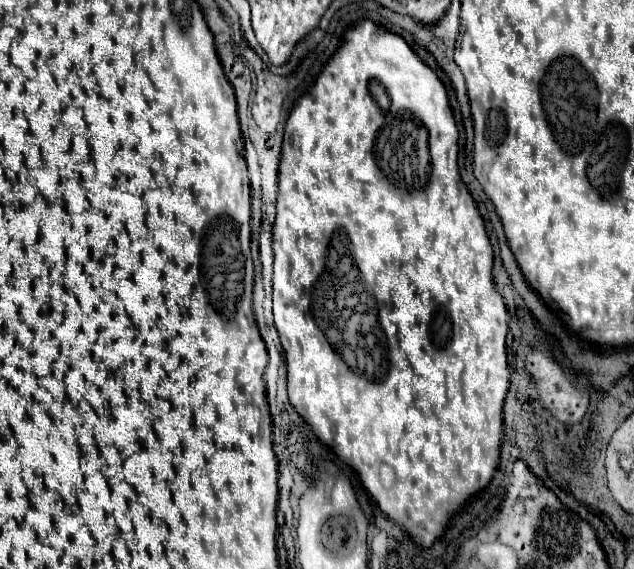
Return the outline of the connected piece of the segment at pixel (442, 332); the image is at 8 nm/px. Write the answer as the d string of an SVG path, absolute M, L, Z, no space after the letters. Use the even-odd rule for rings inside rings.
M360 20L356 26L348 28L348 32L344 34L344 40L340 44L340 48L332 54L332 58L324 64L320 76L316 78L314 86L310 88L310 92L306 92L302 98L298 98L290 110L290 116L286 120L286 132L284 132L284 142L282 142L282 158L280 158L280 182L278 182L278 198L276 198L276 222L274 222L274 324L286 354L286 368L288 368L288 398L294 406L294 410L314 428L314 434L326 444L330 446L338 458L342 462L346 462L348 466L352 466L362 480L362 486L366 488L366 492L372 496L372 500L380 506L380 510L398 526L402 526L412 538L414 542L422 544L422 546L432 546L432 542L442 536L448 518L454 514L454 510L458 510L468 496L472 496L474 492L478 492L480 488L484 488L490 480L492 474L498 466L498 454L500 454L500 440L502 440L502 406L504 406L504 398L508 394L508 386L510 386L510 372L508 372L508 362L506 362L506 334L508 334L508 322L506 322L506 304L502 300L502 296L496 292L494 288L494 280L492 280L492 266L494 266L494 258L492 258L492 246L484 228L484 220L476 208L476 202L472 200L468 188L464 186L460 172L458 172L458 126L452 114L452 108L448 104L448 92L442 84L442 80L436 76L436 72L432 68L428 68L418 54L406 44L406 40L382 26L378 26L372 20ZM372 86L382 86L388 98L378 98L372 94ZM378 104L388 104L388 110L382 110ZM342 318L344 328L338 330L338 326L334 328L334 322Z

